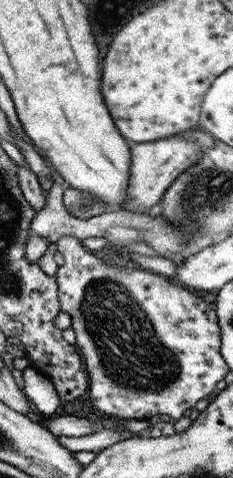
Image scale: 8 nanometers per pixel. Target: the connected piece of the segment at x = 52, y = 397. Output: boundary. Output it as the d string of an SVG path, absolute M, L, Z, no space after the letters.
M29 365L21 371L21 377L23 379L21 390L30 405L35 406L43 416L56 414L60 402L49 378Z

